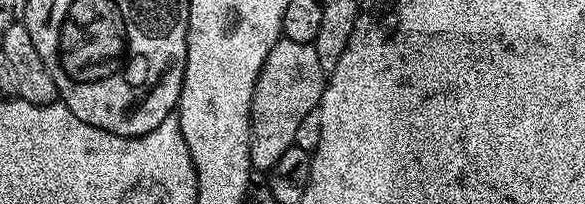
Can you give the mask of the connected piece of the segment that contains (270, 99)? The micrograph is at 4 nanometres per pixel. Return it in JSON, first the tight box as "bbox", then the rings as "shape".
{"bbox":[251,37,327,173],"shape":[[[281,37],[269,49],[251,102],[251,166],[256,172],[269,173],[285,149],[295,146],[297,129],[304,117],[317,110],[325,84],[327,75],[321,69],[314,43]]]}

